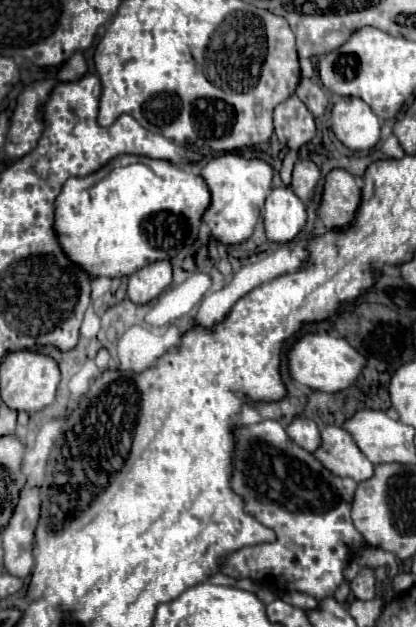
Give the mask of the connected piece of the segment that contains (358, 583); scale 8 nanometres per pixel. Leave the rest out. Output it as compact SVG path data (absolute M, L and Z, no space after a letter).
M362 569L358 577L350 583L352 595L360 601L372 601L376 597L376 579L370 569Z

